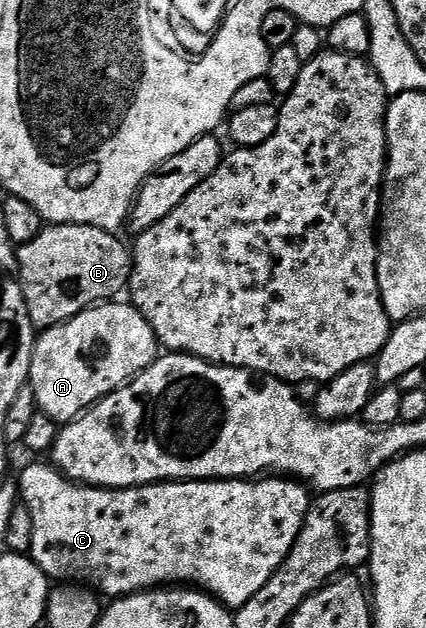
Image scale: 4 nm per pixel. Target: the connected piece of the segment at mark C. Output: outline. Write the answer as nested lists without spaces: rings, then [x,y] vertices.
[[[46,462],[28,465],[16,483],[21,503],[32,514],[29,555],[51,581],[84,584],[103,597],[110,596],[106,598],[163,586],[197,586],[231,610],[242,608],[276,574],[292,550],[312,503],[311,489],[294,478],[179,480],[138,488],[95,488],[69,480],[53,463]]]

